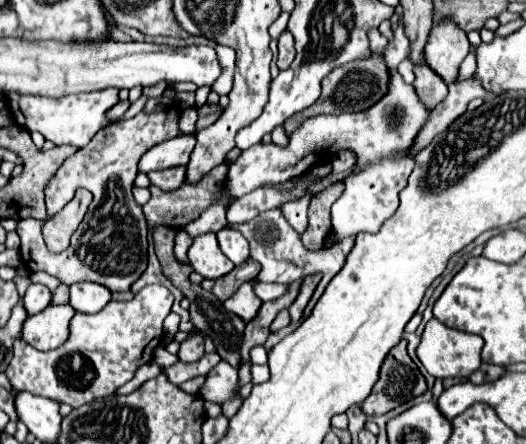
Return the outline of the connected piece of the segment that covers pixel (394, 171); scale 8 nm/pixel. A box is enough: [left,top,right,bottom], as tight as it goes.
[182,70,430,246]

